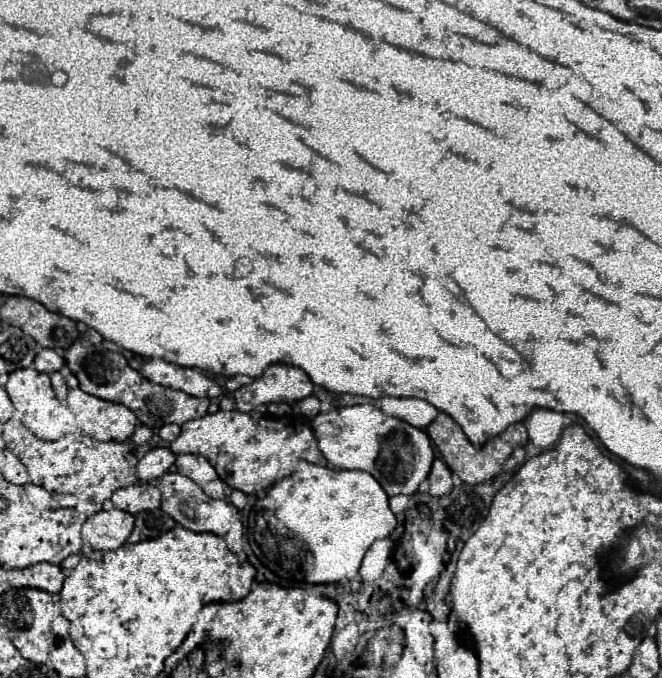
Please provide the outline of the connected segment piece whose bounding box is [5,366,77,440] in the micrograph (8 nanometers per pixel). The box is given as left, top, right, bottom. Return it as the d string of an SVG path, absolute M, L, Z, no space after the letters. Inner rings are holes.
M23 368L23 370L15 370L9 376L9 382L5 384L5 390L11 398L11 402L15 404L17 416L19 420L37 436L43 440L57 440L73 430L77 430L77 422L73 418L73 414L59 404L59 400L55 398L55 392L51 388L51 378L43 372L37 372L35 368Z

